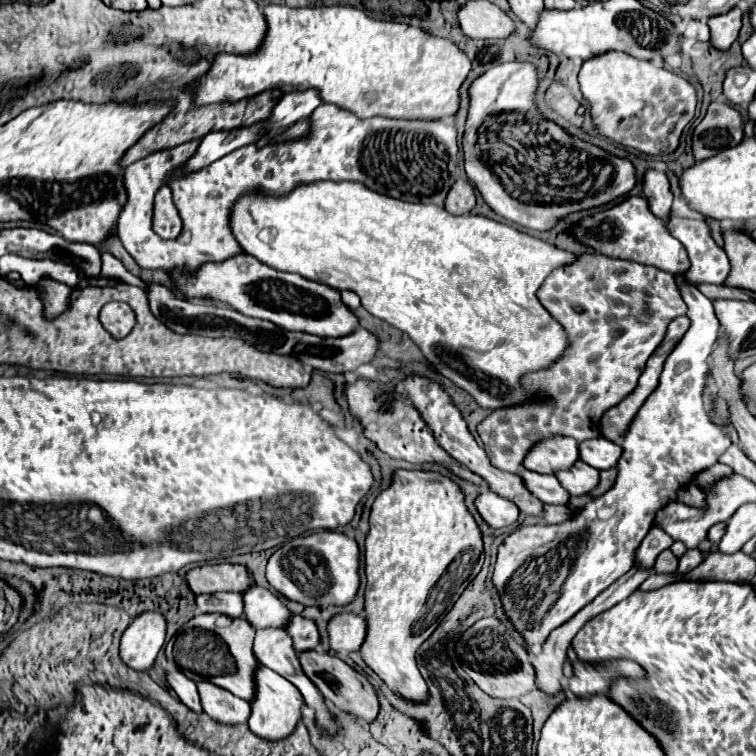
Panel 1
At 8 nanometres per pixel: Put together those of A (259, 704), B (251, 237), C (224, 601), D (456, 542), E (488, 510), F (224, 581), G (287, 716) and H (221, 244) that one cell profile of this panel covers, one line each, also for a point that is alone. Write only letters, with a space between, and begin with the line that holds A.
A G
B
C
D
E
F
H

